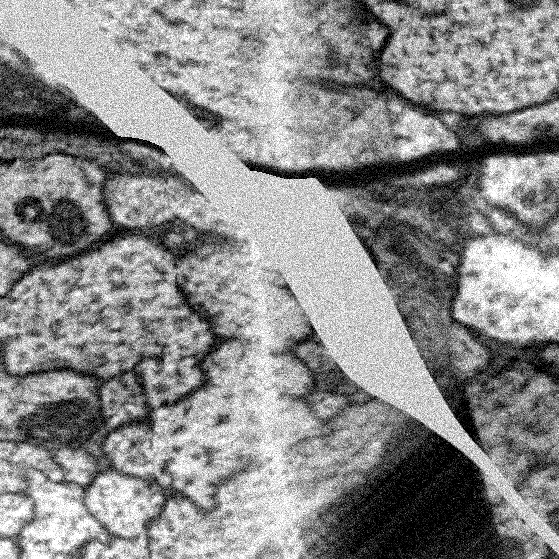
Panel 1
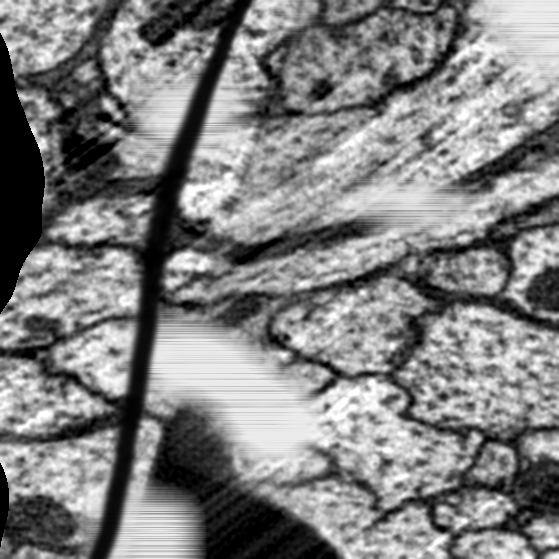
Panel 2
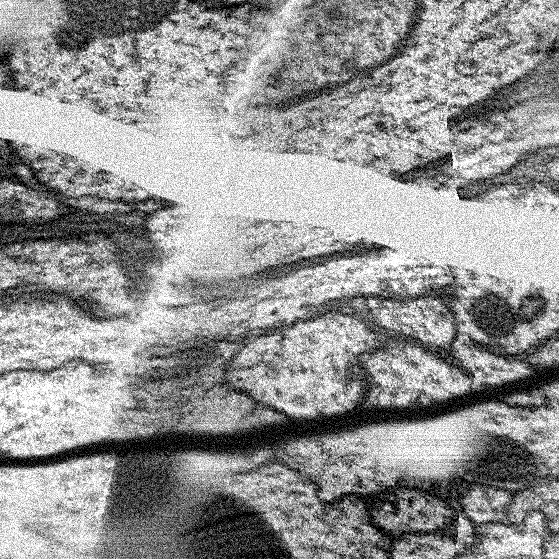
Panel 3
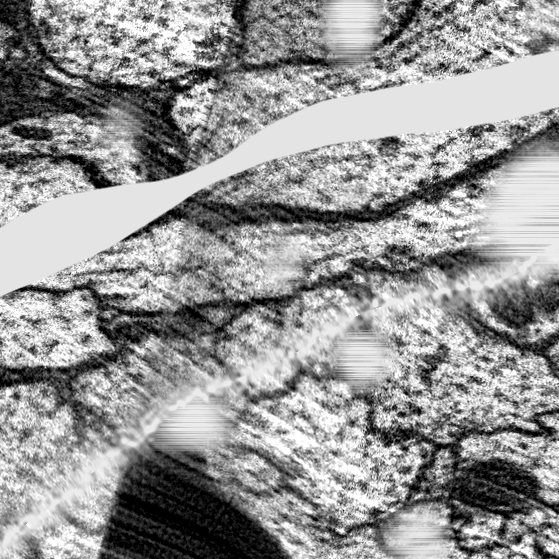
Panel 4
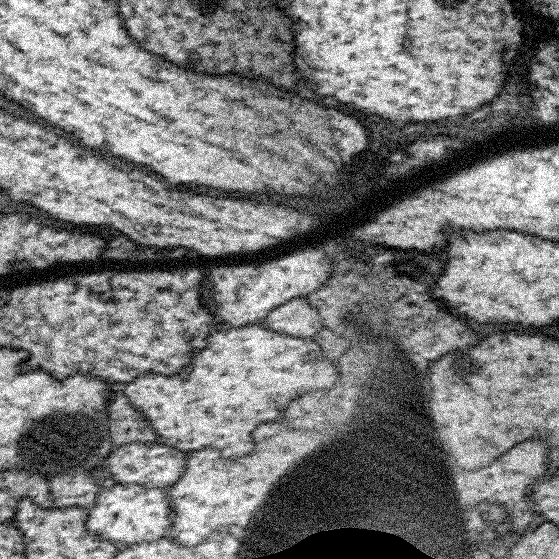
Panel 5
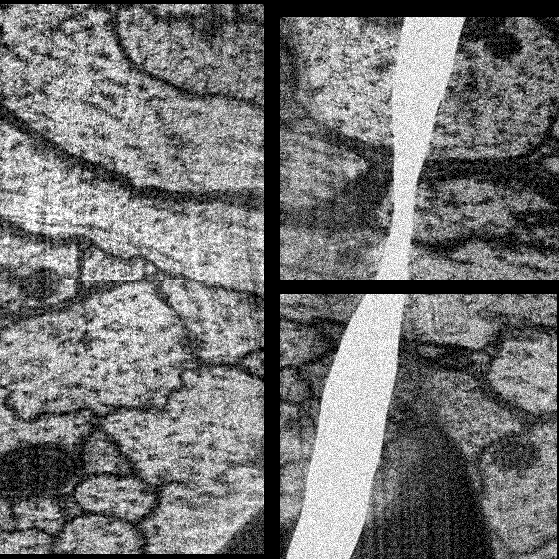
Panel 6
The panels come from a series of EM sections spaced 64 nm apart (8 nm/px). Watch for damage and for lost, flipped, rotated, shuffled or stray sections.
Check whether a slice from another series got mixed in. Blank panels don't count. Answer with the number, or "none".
none

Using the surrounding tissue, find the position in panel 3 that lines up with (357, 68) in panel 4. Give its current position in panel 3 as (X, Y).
(364, 87)

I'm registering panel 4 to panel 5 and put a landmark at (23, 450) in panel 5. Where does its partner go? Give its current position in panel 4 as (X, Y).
(527, 491)

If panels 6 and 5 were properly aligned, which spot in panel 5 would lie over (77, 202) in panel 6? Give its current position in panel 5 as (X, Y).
(98, 191)

